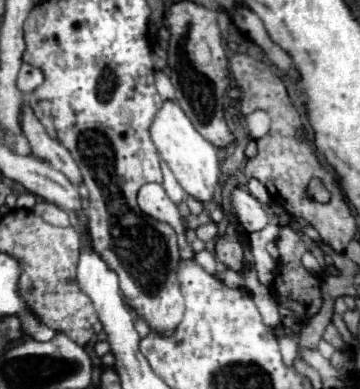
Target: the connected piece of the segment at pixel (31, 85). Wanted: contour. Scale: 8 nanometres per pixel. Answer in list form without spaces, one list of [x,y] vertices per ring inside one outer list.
[[[22,64],[18,78],[16,78],[16,86],[20,88],[20,92],[30,94],[34,88],[38,88],[38,84],[42,84],[42,80],[44,80],[44,76],[38,68],[34,68],[30,64]]]

